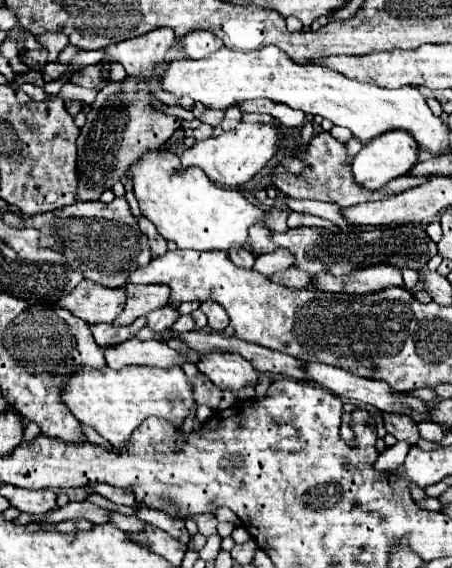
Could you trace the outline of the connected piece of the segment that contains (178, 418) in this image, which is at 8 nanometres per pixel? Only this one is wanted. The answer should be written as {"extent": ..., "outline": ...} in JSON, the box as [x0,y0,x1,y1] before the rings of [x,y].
{"extent":[61,367,193,449],"outline":[[[123,367],[123,369],[101,369],[77,371],[65,391],[61,401],[67,403],[69,411],[85,425],[93,427],[101,437],[105,437],[115,449],[123,449],[131,439],[131,433],[149,417],[161,417],[175,427],[181,427],[189,417],[193,399],[193,385],[187,381],[181,367],[157,369],[157,367]]]}

